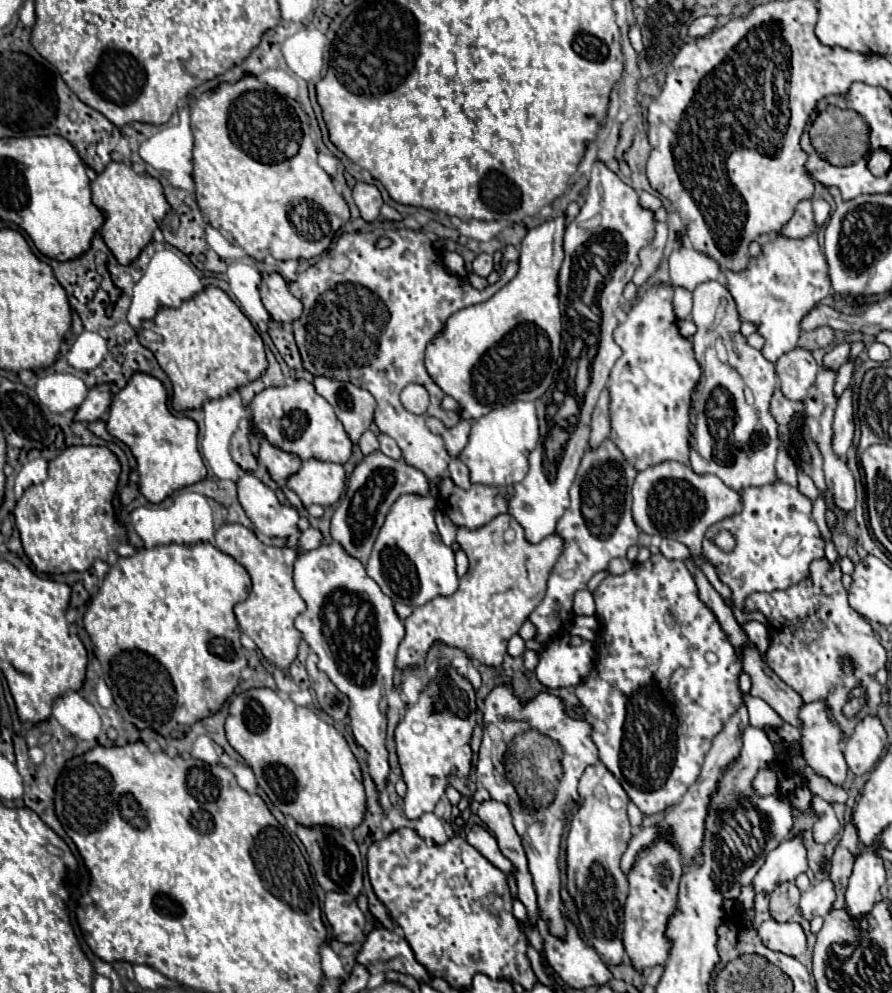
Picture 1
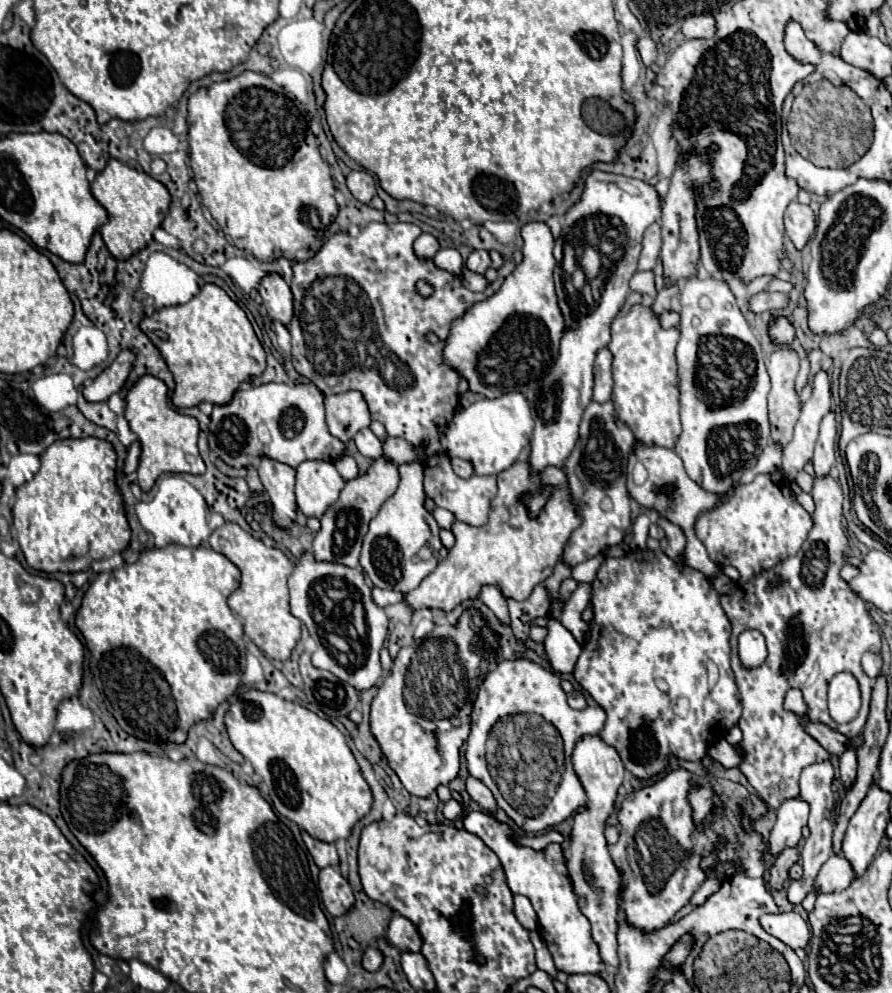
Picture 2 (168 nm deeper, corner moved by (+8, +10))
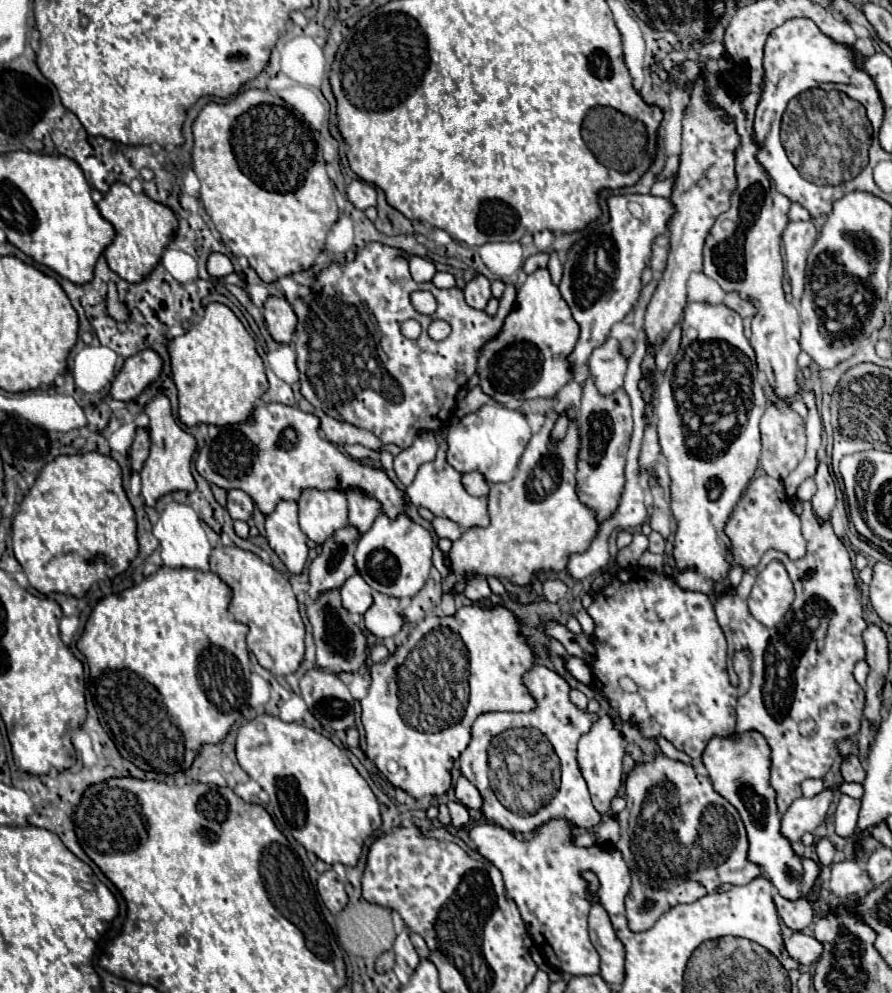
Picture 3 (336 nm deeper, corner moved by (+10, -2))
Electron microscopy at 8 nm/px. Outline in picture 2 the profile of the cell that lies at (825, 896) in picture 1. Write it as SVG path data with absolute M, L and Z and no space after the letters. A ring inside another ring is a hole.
M832 854L820 868L816 886L820 888L820 892L842 892L850 886L850 880L854 880L850 862L844 858L844 854Z

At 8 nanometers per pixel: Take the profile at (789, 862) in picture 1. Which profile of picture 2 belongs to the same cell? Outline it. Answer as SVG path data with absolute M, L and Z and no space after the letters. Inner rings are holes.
M790 798L778 808L778 818L770 834L770 852L780 854L786 846L798 846L802 826L806 826L810 806L802 798Z

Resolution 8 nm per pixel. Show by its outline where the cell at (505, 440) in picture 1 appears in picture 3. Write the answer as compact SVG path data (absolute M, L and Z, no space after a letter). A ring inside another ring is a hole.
M486 404L478 412L472 412L464 416L462 420L454 422L446 432L448 442L448 464L458 472L480 472L488 484L496 482L508 482L518 466L518 460L530 440L530 428L522 412L498 406L498 404Z

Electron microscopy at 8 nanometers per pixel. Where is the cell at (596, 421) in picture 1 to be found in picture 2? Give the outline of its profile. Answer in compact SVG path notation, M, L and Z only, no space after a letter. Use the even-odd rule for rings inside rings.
M608 348L598 350L594 364L594 400L606 402L612 396L612 352Z

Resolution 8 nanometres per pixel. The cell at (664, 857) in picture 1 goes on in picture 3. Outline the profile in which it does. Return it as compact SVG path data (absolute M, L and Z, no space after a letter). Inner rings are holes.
M658 756L652 764L640 764L626 780L626 800L626 810L618 814L620 840L616 850L622 852L632 874L632 888L626 898L628 926L632 932L652 928L656 920L676 904L692 904L712 894L720 884L744 886L760 876L760 866L748 860L748 836L738 810L712 788L708 778L698 776L694 768L666 756ZM648 900L652 900L650 910L644 908Z

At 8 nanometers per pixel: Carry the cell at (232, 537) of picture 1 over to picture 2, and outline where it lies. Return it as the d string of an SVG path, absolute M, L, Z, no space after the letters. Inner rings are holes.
M226 522L210 534L212 550L224 554L232 564L238 566L242 578L240 586L230 594L228 606L234 614L244 620L244 634L268 656L274 660L288 660L292 648L300 640L300 620L290 614L288 604L288 578L294 570L292 562L278 550L264 546L262 540L244 532L238 524Z

